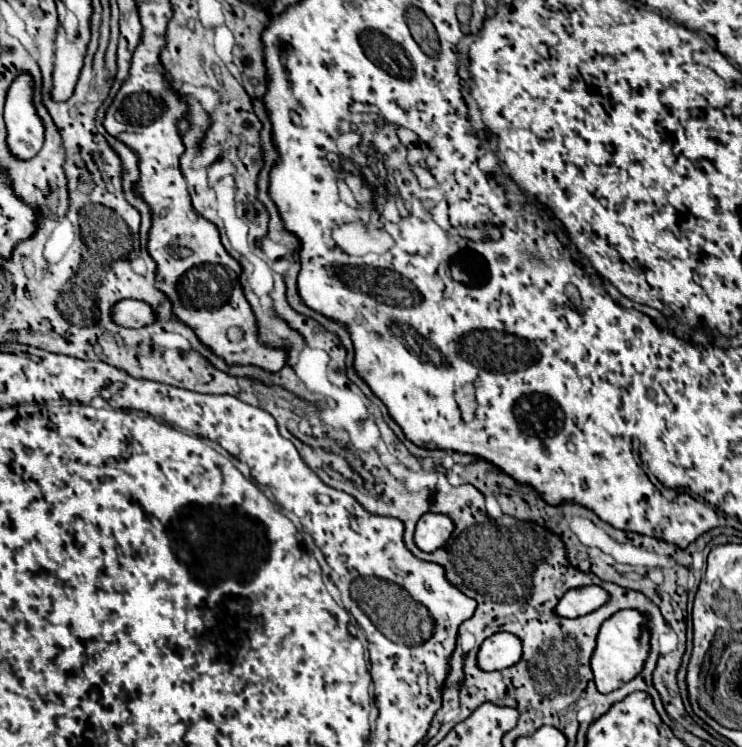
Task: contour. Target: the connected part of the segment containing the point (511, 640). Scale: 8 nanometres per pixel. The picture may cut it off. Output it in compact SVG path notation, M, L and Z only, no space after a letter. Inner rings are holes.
M498 632L482 642L478 652L478 666L488 672L504 670L520 662L520 656L522 656L520 638L508 632Z

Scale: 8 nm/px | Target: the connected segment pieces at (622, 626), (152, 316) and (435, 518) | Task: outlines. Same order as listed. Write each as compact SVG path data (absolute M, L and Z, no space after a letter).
M630 608L630 610L616 612L612 618L608 618L602 624L598 640L596 640L596 650L590 660L596 688L602 694L608 694L608 692L620 688L622 684L630 682L632 678L636 678L642 672L644 662L650 652L648 620L650 620L648 614L642 614L642 612L636 612L634 608Z
M122 300L116 304L112 318L126 328L142 328L150 326L158 320L156 312L150 304L144 304L142 300Z
M426 512L418 520L414 542L420 550L434 552L436 548L440 548L450 538L452 532L454 532L454 524L448 516L436 514L436 512Z

